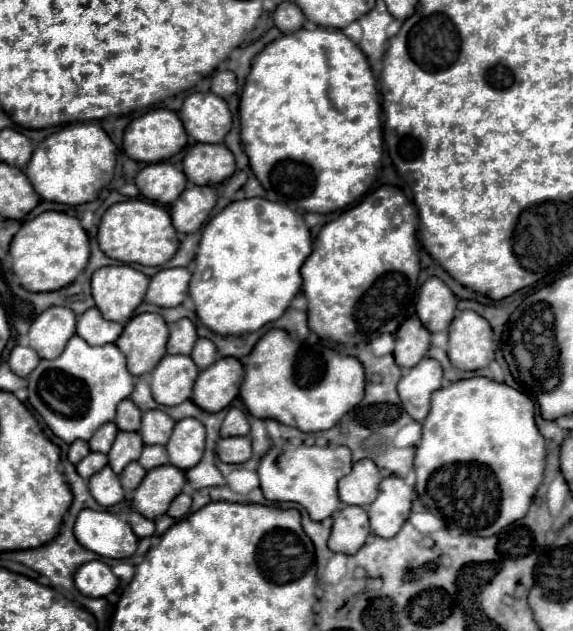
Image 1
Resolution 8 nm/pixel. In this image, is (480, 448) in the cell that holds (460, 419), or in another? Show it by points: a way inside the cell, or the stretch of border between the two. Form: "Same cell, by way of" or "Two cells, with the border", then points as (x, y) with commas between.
Same cell, by way of (473, 433)

